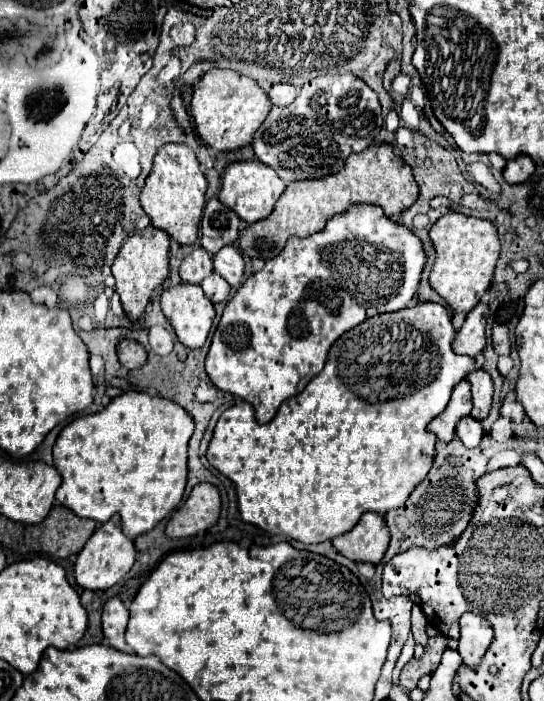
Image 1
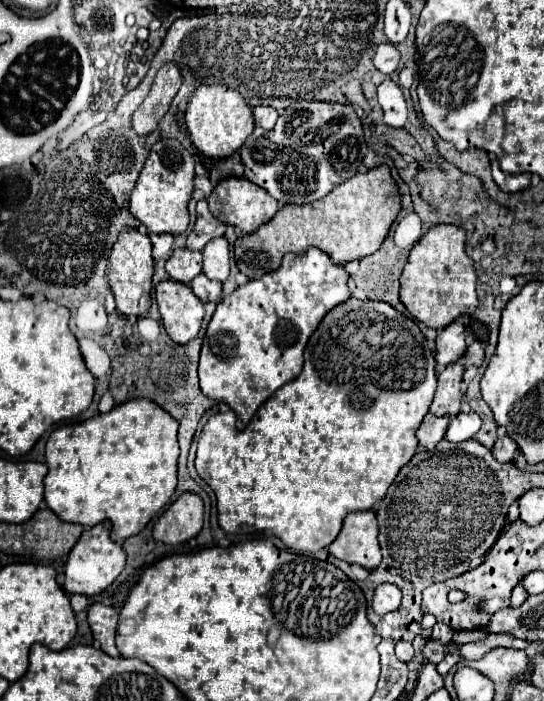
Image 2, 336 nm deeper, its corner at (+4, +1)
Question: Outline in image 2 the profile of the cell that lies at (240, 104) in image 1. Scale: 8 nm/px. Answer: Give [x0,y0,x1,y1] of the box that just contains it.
[184,85,254,159]

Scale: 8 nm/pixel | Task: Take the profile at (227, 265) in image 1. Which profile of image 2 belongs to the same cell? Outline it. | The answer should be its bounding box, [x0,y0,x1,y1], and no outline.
[202,237,230,281]

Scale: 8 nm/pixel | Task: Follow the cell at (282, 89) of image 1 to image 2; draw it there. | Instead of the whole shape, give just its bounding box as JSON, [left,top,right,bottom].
[254,107,278,131]

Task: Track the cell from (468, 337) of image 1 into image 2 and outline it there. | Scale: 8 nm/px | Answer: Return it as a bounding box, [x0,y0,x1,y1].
[436,321,466,367]

